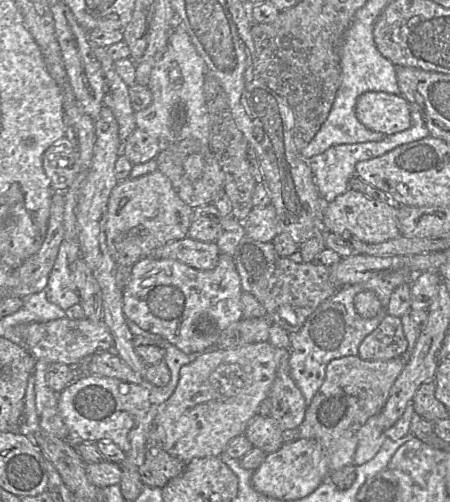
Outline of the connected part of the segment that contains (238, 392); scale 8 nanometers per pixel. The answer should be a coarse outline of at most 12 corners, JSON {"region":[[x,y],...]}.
{"region":[[268,341],[181,367],[154,420],[185,463],[219,457],[269,396]]}

